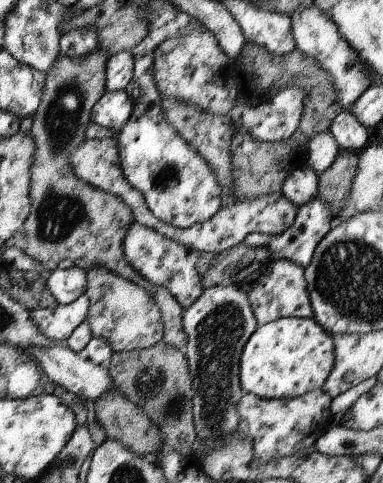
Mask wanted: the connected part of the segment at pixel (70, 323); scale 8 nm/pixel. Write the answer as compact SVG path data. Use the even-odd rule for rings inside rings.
M84 292L72 303L58 304L54 309L33 309L32 318L39 326L40 333L55 343L64 344L74 329L85 322L89 309L90 301Z

